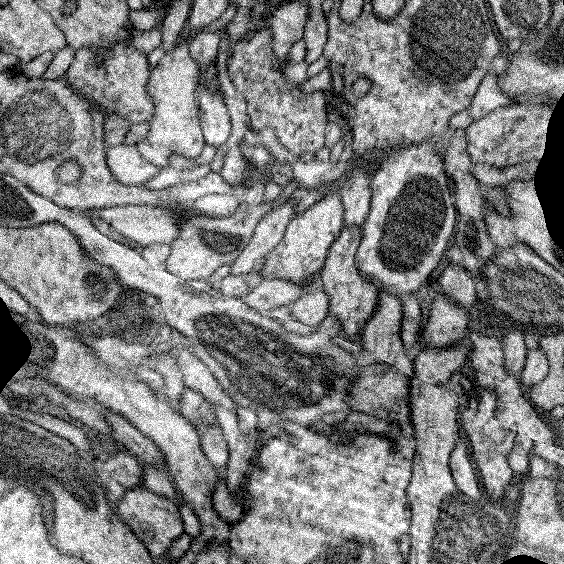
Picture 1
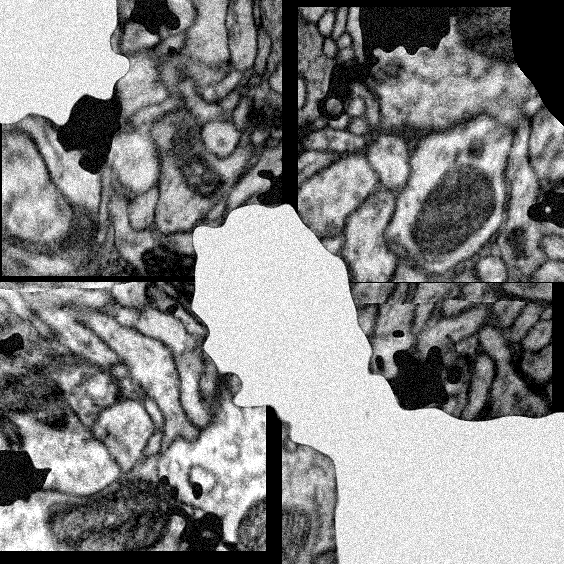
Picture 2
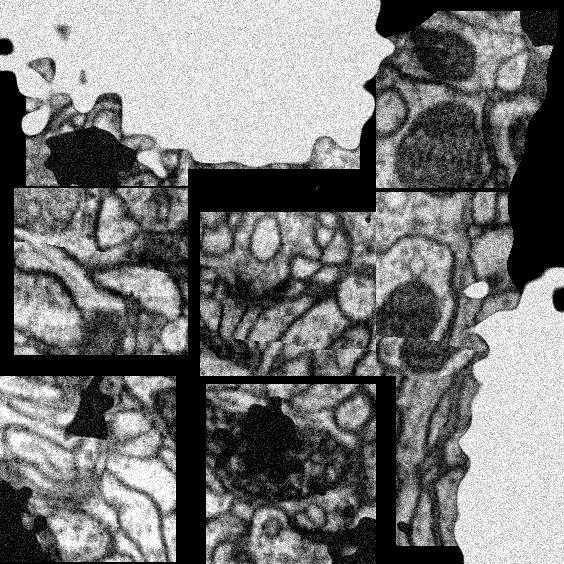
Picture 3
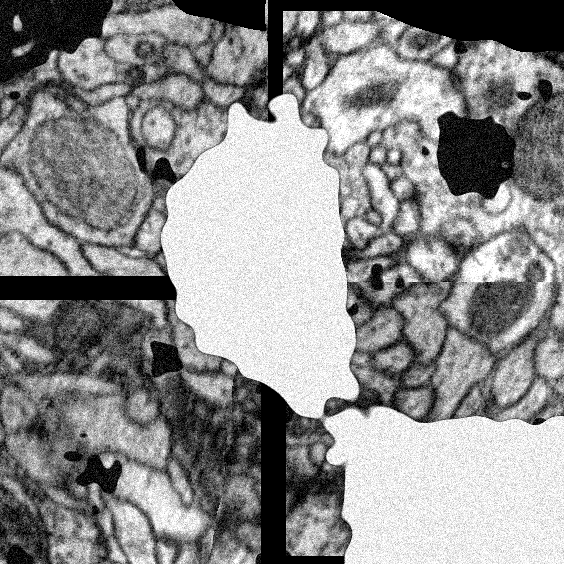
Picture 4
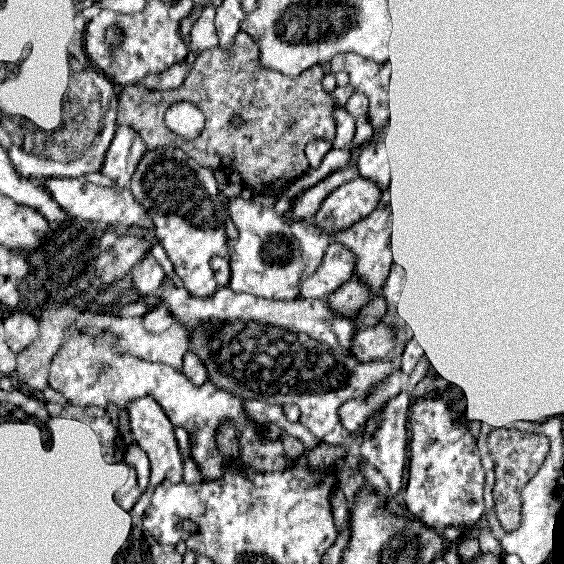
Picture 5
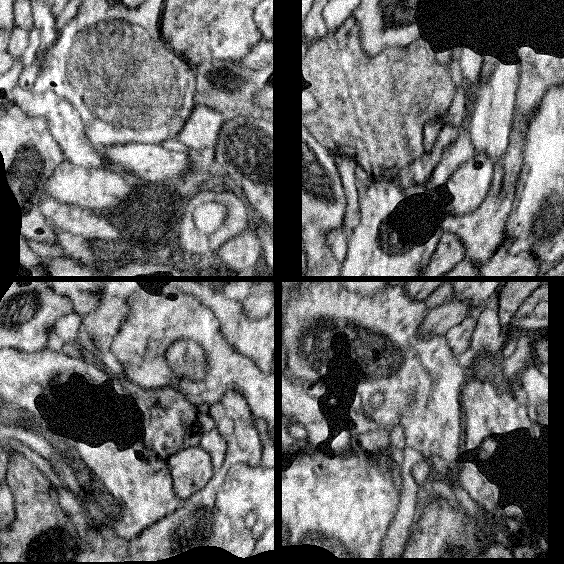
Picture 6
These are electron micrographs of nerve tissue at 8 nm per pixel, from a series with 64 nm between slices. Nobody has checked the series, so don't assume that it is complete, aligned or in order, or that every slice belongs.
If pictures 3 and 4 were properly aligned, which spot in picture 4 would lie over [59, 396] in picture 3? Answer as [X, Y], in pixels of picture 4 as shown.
[62, 366]

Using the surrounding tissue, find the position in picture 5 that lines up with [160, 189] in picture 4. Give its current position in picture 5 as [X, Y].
[127, 97]

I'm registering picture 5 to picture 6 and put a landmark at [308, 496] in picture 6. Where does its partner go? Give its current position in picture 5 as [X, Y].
[245, 524]

